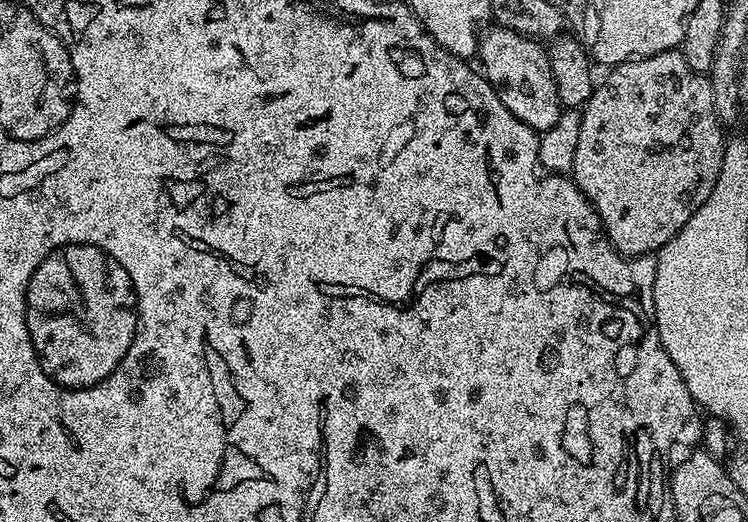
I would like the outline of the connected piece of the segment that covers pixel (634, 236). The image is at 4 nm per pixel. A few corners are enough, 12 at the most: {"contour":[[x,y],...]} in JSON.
{"contour":[[679,50],[615,65],[570,173],[621,256],[706,202],[726,135]]}

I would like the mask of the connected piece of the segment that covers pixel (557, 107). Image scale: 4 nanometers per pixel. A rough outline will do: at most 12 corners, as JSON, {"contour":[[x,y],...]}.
{"contour":[[499,26],[478,37],[479,71],[536,133],[562,111],[549,49]]}

